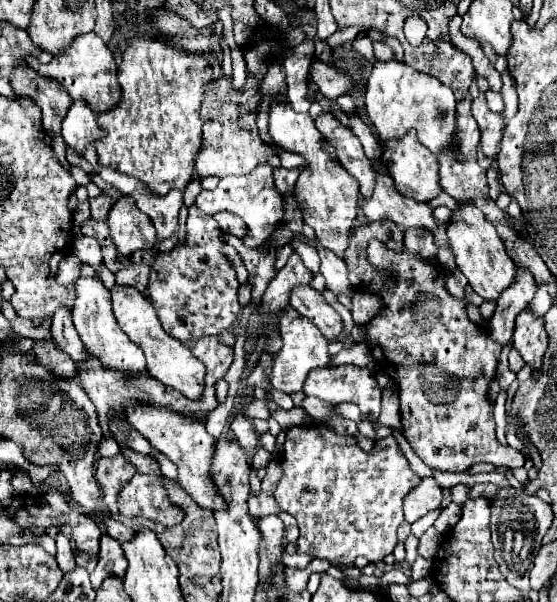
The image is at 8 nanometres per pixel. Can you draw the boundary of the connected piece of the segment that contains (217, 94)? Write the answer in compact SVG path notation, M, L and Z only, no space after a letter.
M247 70L247 82L243 90L235 90L231 79L221 77L206 86L201 108L203 118L203 148L195 160L195 178L205 176L241 176L249 174L257 164L265 162L265 158L255 158L261 154L261 144L265 144L259 136L255 123L258 103L261 102L261 82Z

